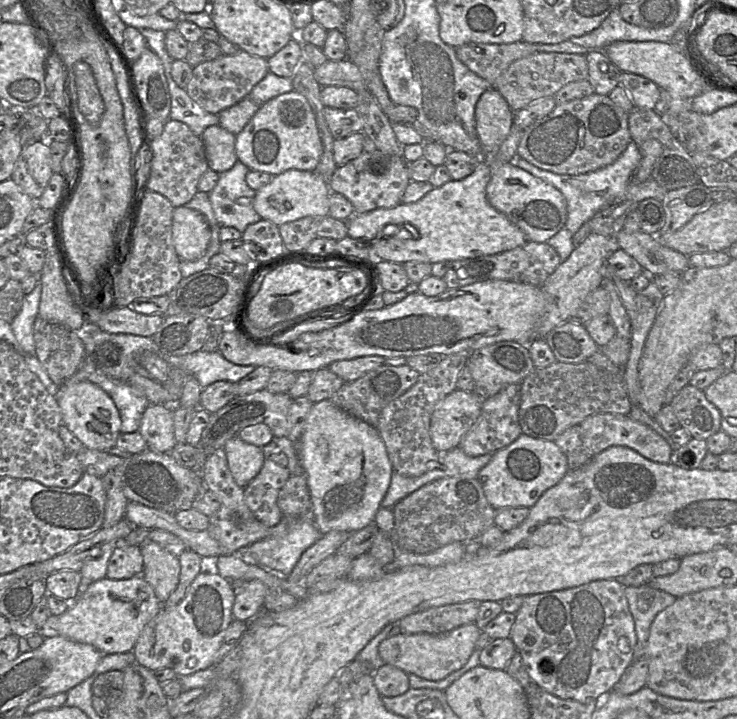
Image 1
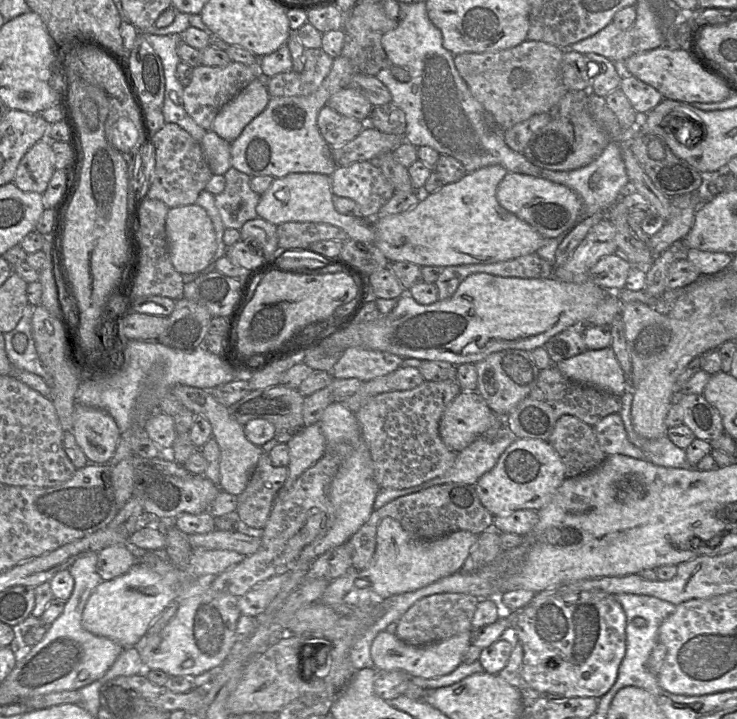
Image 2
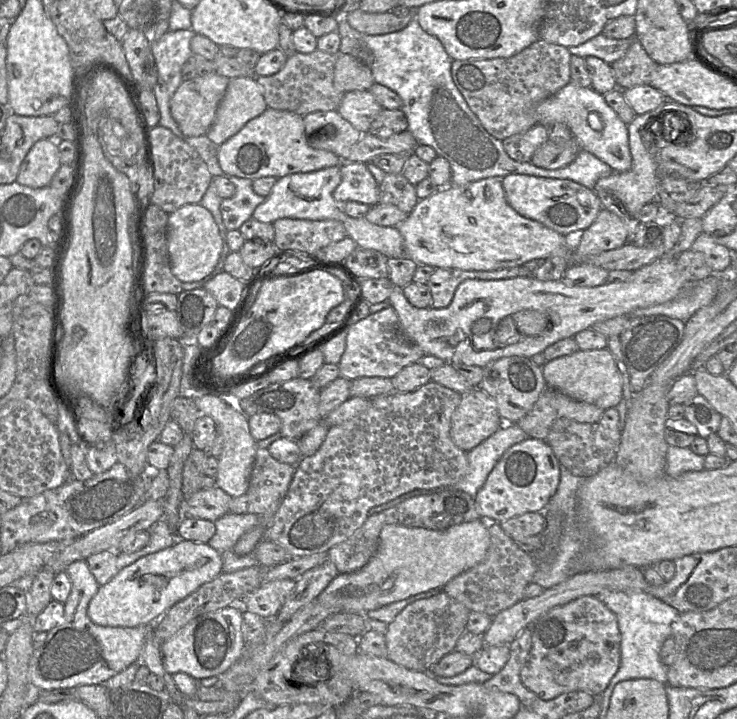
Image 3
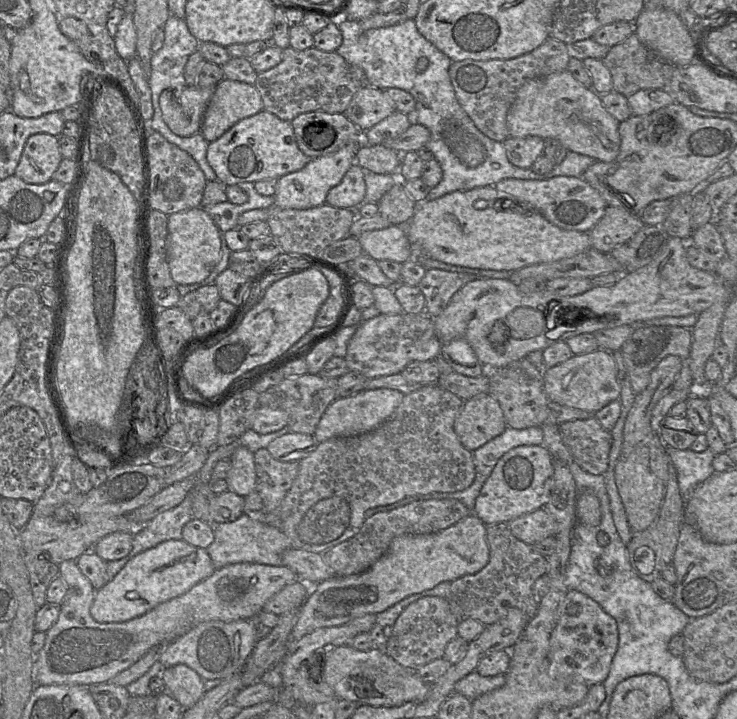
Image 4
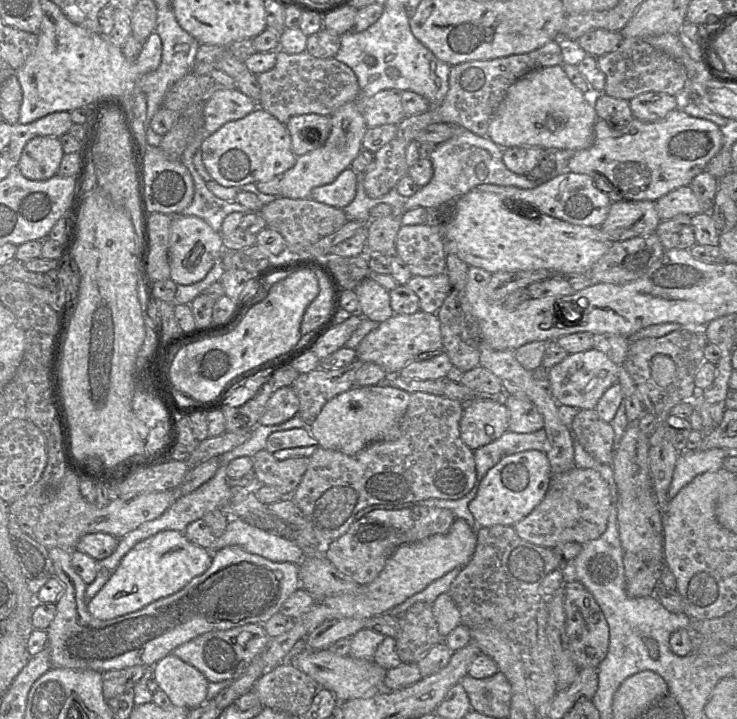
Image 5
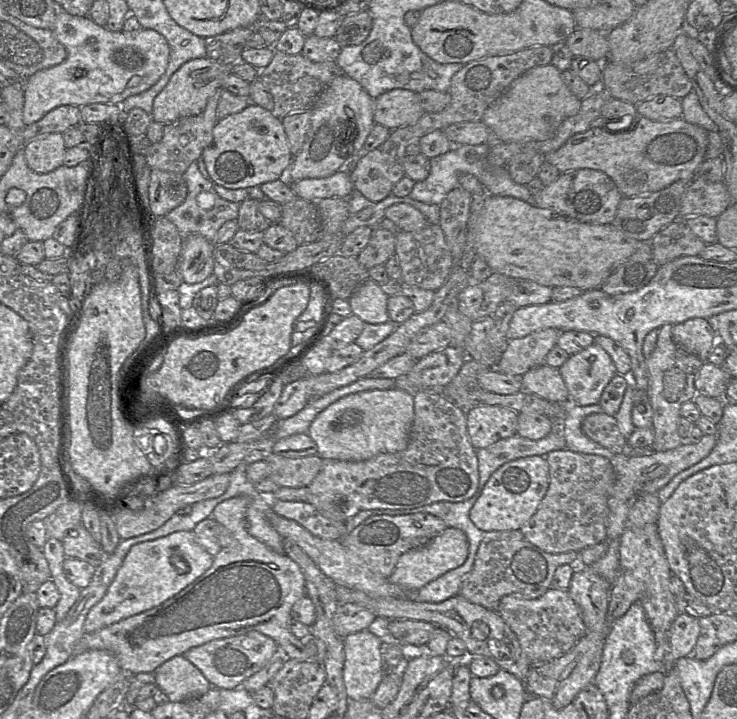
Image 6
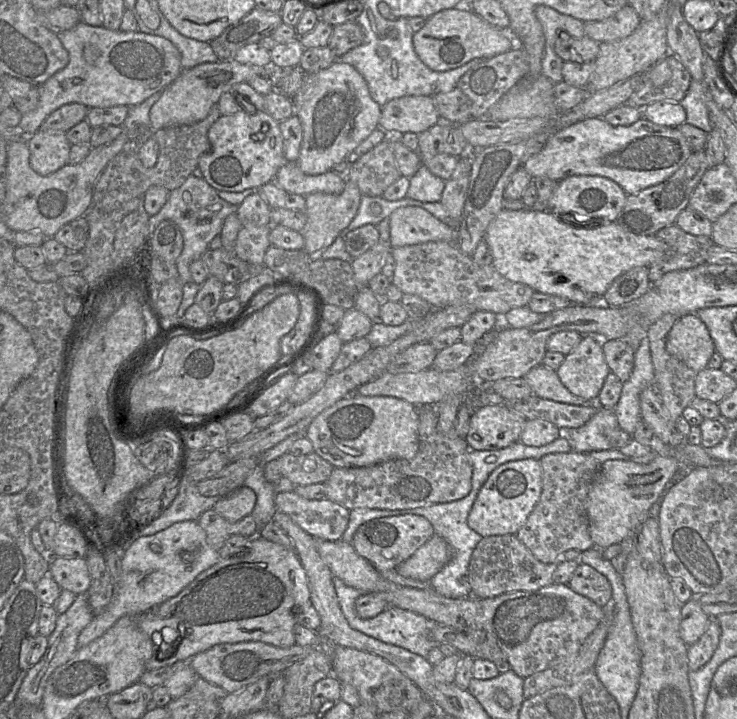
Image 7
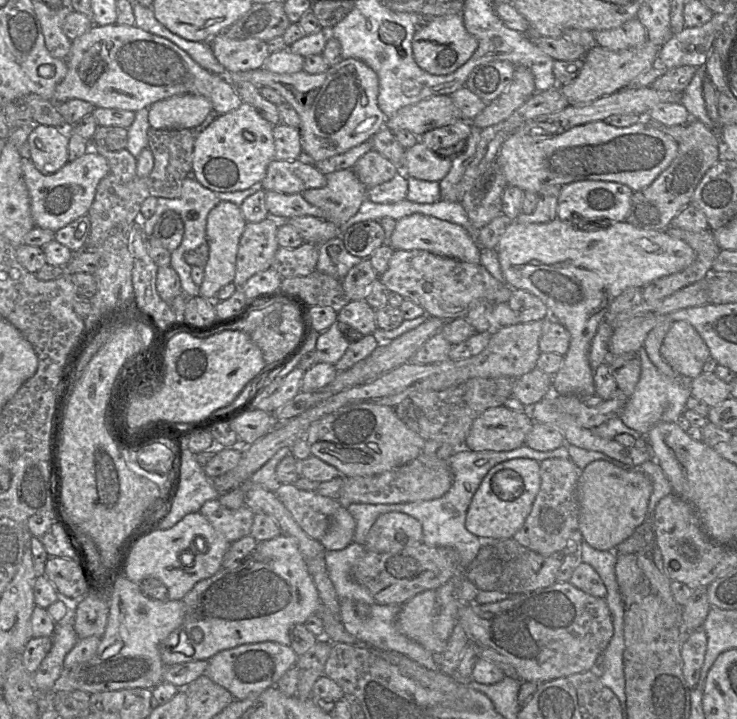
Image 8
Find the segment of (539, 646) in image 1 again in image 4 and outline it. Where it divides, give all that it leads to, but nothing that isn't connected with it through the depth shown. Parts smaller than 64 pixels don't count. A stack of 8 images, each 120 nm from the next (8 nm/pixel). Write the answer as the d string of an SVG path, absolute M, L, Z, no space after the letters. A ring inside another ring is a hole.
M568 590L553 628L548 651L548 675L554 679L581 679L588 685L603 683L618 648L618 628L613 617L587 595Z

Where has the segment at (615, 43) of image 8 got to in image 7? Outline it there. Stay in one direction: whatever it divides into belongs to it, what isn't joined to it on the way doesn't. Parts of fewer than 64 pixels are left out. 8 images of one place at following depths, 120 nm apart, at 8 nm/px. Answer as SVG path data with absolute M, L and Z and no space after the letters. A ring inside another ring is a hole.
M627 4L614 15L600 20L584 23L585 35L602 43L616 41L631 35L641 22L635 9Z

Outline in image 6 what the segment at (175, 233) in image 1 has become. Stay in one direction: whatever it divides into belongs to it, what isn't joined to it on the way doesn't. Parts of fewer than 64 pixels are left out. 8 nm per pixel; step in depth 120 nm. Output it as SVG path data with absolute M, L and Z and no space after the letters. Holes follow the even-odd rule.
M200 234L184 236L178 273L186 283L199 283L213 273L215 244Z

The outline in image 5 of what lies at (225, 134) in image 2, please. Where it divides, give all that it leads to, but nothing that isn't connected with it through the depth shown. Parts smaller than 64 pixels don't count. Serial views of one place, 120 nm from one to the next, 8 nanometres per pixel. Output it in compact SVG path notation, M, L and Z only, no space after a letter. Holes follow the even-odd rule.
M236 88L216 91L204 106L206 136L215 133L227 122L245 117L257 107L258 102Z

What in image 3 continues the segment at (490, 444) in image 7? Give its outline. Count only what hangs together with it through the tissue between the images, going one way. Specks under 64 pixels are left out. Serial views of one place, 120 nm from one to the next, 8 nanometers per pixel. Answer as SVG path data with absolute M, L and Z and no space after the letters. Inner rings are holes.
M473 388L462 394L452 415L450 437L458 448L469 452L503 424L495 400L483 390Z

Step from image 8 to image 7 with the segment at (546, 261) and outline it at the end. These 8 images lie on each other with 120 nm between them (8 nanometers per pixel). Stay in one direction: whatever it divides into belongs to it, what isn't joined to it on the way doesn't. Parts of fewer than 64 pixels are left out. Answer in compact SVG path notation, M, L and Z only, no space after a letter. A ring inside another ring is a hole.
M531 208L502 209L488 225L484 239L493 256L492 265L502 276L528 285L535 291L567 298L577 305L608 306L601 302L601 298L618 276L634 267L649 267L669 255L669 247L656 235L634 234L615 221L581 227L559 220L548 210L535 211ZM583 335L578 346L565 356L556 370L562 384L575 396L597 401L610 369L602 350L602 339Z

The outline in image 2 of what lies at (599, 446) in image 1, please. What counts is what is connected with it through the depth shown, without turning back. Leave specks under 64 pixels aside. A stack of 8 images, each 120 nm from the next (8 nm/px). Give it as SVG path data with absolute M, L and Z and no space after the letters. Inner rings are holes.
M618 413L605 416L592 427L601 450L607 456L621 454L636 459L645 458L642 450L629 441Z

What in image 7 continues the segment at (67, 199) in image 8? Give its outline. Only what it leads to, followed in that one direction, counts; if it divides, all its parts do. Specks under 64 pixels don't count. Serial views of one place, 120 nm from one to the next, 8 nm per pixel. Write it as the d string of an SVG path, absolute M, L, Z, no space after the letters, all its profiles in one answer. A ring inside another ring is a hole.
M124 131L112 142L91 148L87 157L78 164L67 164L48 176L41 176L30 166L26 141L7 143L6 186L2 206L5 224L14 232L40 231L46 238L53 238L62 226L83 216L89 209L96 180L123 149L135 149Z

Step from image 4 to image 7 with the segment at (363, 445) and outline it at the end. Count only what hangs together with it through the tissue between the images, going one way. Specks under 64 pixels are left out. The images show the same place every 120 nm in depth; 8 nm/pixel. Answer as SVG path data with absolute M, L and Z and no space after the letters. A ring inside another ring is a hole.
M416 406L419 415L419 449L412 459L393 459L368 467L333 469L329 479L324 482L326 498L353 510L356 508L402 510L447 503L466 497L472 487L472 465L468 458L469 445L464 438L449 438L437 429L438 414L436 406Z

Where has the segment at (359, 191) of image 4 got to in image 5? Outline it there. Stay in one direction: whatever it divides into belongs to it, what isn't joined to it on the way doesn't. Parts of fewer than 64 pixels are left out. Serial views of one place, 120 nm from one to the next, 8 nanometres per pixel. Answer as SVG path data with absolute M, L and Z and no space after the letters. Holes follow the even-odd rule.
M351 168L342 171L330 184L312 189L310 198L343 209L355 198L358 174Z

